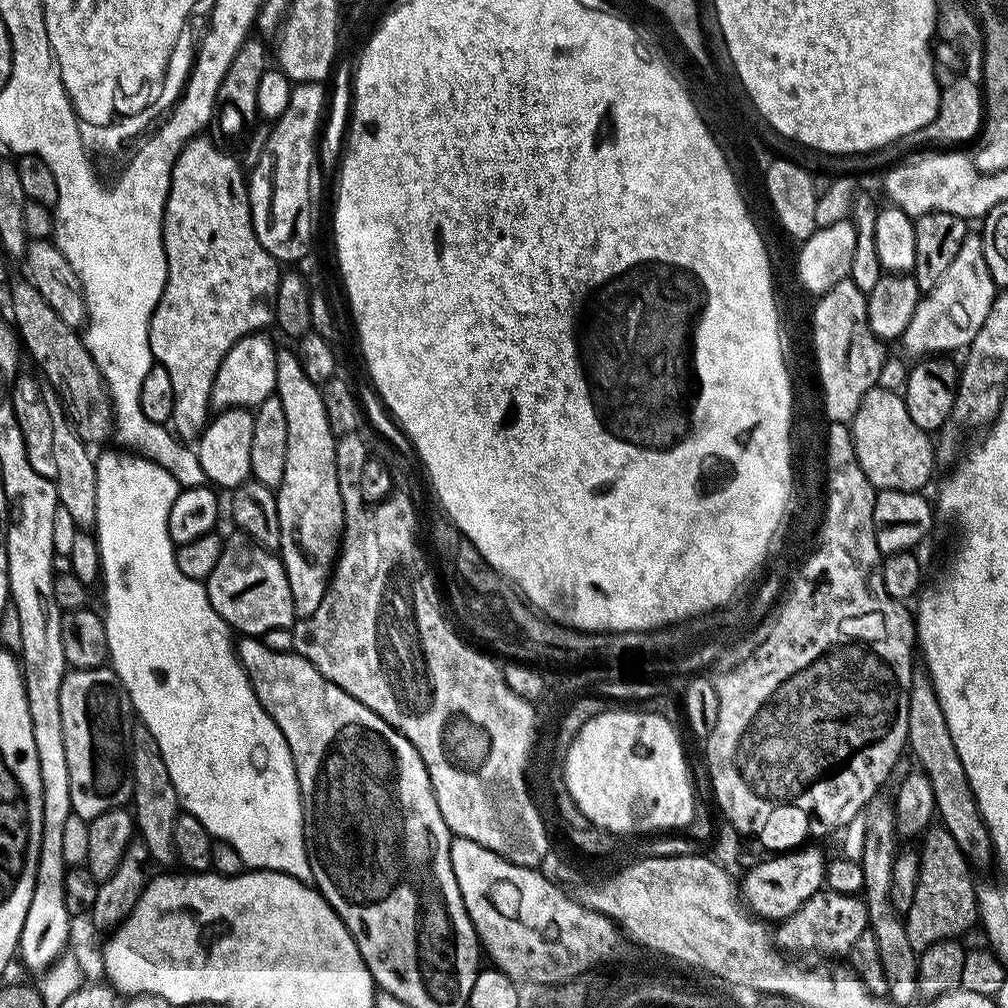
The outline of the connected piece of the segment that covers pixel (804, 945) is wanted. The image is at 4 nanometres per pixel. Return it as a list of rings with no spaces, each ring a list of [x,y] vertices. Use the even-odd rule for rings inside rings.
[[[815,892],[774,932],[774,940],[781,949],[792,952],[817,952],[820,958],[840,958],[856,944],[856,939],[869,927],[865,901],[859,895],[847,892]]]

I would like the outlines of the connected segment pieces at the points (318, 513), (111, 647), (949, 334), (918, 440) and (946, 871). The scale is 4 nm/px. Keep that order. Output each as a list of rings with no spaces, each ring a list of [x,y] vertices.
[[[281,351],[278,356],[278,372],[288,379],[288,396],[284,400],[284,409],[288,419],[288,445],[286,446],[286,470],[282,482],[275,489],[278,506],[278,526],[280,527],[280,547],[278,555],[284,562],[284,573],[290,582],[290,594],[294,598],[294,610],[297,617],[312,616],[314,610],[328,594],[330,577],[342,548],[344,530],[344,503],[340,493],[340,479],[336,473],[336,442],[330,422],[326,418],[326,406],[321,389],[312,383],[312,379],[300,367],[295,355]]]
[[[128,450],[120,452],[104,452],[95,457],[96,461],[96,523],[94,535],[100,546],[100,575],[104,584],[104,629],[108,639],[108,660],[111,671],[116,673],[120,687],[132,699],[136,712],[141,716],[143,727],[147,728],[152,741],[162,754],[162,762],[166,762],[166,770],[170,774],[170,782],[174,782],[179,803],[187,815],[196,819],[208,831],[209,836],[216,840],[224,840],[242,858],[249,869],[266,872],[295,873],[296,867],[307,865],[308,847],[304,845],[304,802],[300,798],[300,783],[296,777],[296,763],[292,760],[292,751],[282,734],[282,730],[268,716],[267,710],[258,702],[252,684],[240,665],[236,654],[234,640],[231,640],[230,629],[224,619],[217,614],[208,601],[207,587],[201,581],[186,578],[182,570],[178,570],[174,559],[172,539],[168,533],[170,506],[174,506],[174,498],[182,490],[182,485],[171,474],[146,456],[133,454]]]
[[[965,236],[962,246],[958,246],[958,254],[954,254],[954,262],[946,266],[946,274],[942,274],[934,287],[921,295],[904,331],[902,345],[910,355],[916,356],[912,358],[928,358],[933,354],[952,354],[948,352],[967,349],[981,329],[997,293],[998,286],[986,266],[980,236]]]
[[[879,386],[869,390],[852,416],[850,435],[858,466],[862,466],[862,474],[866,474],[873,488],[882,492],[920,492],[927,486],[934,469],[934,444],[929,433],[910,422],[899,391]]]
[[[932,826],[923,833],[924,849],[919,849],[920,876],[916,879],[916,893],[906,913],[909,942],[916,950],[929,948],[940,940],[959,937],[963,928],[974,924],[978,912],[978,892],[972,889],[968,877],[969,861],[965,860],[954,838],[942,826]]]

